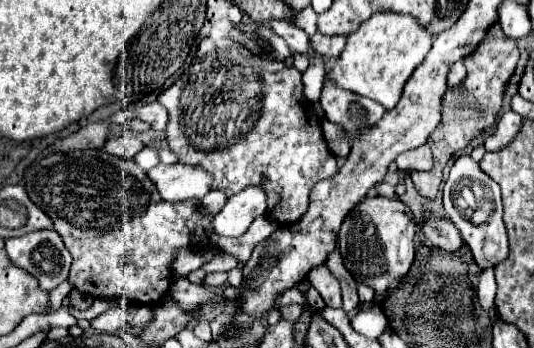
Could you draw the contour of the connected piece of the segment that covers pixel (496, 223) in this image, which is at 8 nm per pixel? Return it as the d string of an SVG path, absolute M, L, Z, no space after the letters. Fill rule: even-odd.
M463 155L451 167L451 173L443 187L443 207L445 215L461 231L463 241L471 247L475 263L479 267L495 267L497 263L503 263L507 259L509 243L503 225L503 205L499 185L491 177L487 177L471 157Z

